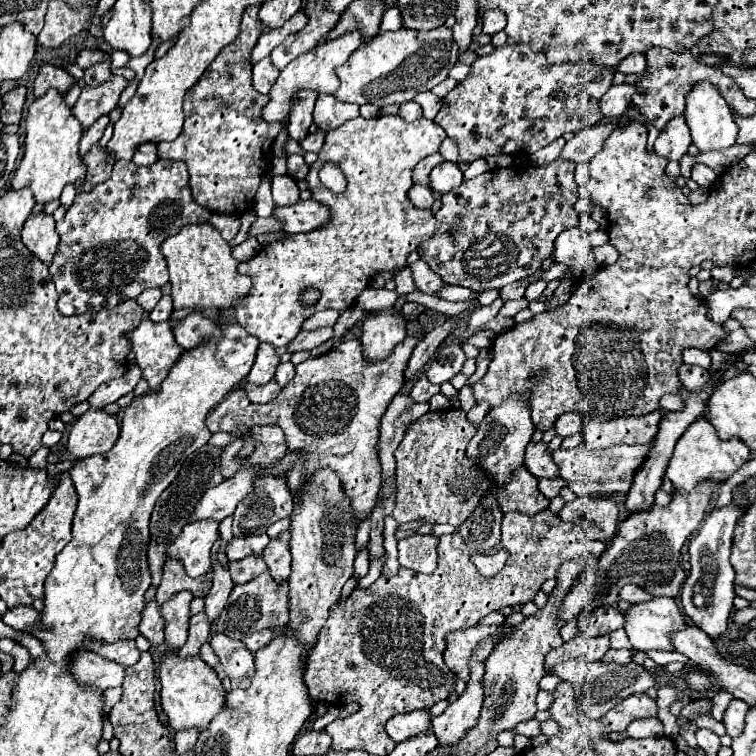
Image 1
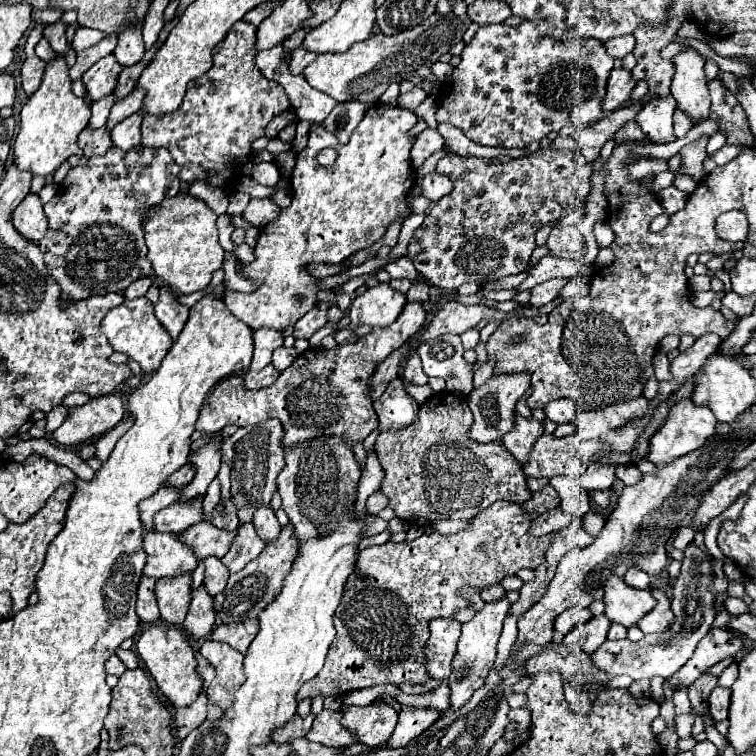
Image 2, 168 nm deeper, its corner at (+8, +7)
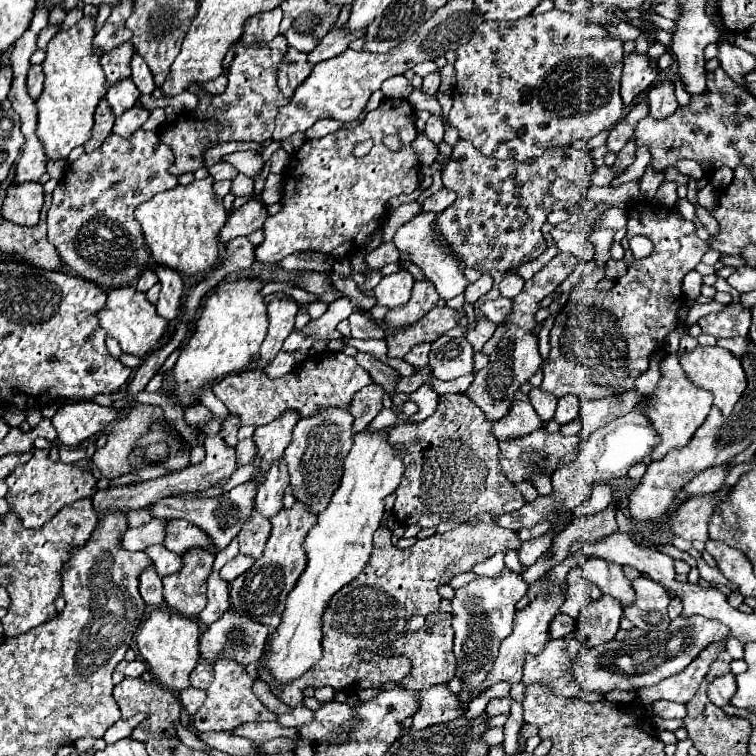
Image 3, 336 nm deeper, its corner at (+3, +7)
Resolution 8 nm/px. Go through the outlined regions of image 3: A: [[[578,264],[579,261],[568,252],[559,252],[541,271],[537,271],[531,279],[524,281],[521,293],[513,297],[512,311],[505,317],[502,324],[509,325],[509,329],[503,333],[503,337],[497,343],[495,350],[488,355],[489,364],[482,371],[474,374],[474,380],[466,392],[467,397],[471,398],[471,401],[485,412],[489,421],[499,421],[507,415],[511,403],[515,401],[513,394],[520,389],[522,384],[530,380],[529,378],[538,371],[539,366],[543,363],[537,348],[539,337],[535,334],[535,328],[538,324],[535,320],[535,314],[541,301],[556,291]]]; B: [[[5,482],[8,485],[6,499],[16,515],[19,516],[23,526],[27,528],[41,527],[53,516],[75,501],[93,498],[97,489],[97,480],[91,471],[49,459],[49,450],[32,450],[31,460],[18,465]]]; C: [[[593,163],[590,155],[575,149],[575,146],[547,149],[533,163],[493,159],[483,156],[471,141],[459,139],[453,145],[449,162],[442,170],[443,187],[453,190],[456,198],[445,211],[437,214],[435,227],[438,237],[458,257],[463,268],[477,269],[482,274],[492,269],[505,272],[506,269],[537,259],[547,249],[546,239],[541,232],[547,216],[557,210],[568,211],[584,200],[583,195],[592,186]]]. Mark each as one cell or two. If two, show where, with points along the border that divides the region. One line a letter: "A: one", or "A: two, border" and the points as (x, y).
A: one
B: one
C: one

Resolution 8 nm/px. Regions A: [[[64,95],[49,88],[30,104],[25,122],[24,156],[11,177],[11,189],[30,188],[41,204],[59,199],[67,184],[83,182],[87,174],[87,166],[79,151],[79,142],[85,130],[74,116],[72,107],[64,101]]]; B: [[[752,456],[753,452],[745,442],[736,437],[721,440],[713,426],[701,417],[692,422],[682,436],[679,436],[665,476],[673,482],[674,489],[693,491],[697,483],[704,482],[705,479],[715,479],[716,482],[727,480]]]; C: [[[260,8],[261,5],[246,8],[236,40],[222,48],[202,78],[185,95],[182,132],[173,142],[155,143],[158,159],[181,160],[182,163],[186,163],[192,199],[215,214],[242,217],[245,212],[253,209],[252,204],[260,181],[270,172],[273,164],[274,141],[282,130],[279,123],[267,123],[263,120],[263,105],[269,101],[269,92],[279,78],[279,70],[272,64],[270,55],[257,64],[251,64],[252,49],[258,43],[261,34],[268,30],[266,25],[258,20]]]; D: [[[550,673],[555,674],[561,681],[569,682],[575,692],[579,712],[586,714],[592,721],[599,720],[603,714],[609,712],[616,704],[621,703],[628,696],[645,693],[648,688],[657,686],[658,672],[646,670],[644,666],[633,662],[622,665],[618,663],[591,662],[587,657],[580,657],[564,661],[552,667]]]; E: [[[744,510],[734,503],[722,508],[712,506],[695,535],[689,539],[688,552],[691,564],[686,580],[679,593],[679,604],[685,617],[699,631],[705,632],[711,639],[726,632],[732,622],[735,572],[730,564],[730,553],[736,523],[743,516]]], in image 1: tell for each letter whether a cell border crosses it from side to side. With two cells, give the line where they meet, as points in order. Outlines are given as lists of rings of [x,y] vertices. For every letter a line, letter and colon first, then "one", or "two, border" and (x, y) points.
A: one
B: one
C: two, border (253, 64), (252, 85), (262, 94), (268, 95)
D: one
E: one

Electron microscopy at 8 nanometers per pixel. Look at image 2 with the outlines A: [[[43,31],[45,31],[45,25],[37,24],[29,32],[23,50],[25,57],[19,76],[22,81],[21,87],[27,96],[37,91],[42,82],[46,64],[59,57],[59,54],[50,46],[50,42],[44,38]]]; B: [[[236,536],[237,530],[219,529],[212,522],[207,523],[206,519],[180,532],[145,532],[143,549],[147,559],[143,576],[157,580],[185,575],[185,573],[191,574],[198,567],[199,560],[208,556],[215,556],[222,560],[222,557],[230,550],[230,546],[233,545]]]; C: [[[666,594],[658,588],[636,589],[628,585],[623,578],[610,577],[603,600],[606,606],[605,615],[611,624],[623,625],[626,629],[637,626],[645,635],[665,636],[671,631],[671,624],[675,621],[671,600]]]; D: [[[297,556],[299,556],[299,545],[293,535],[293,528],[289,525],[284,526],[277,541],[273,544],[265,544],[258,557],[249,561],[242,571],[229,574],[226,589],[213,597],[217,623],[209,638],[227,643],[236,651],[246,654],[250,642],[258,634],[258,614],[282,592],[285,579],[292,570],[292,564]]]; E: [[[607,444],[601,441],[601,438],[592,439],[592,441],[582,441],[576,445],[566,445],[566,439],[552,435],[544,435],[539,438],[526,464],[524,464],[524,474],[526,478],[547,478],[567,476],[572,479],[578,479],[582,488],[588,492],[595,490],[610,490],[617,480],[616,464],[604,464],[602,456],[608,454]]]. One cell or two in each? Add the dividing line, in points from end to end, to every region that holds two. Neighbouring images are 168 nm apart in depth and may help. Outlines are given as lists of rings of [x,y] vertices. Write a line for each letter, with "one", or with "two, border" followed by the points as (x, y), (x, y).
A: two, border (43, 36), (35, 44), (34, 51), (47, 63)
B: two, border (179, 532), (178, 535), (199, 559)
C: two, border (649, 589), (656, 603), (637, 625)
D: two, border (256, 621), (246, 620), (229, 624), (217, 623)
E: one

